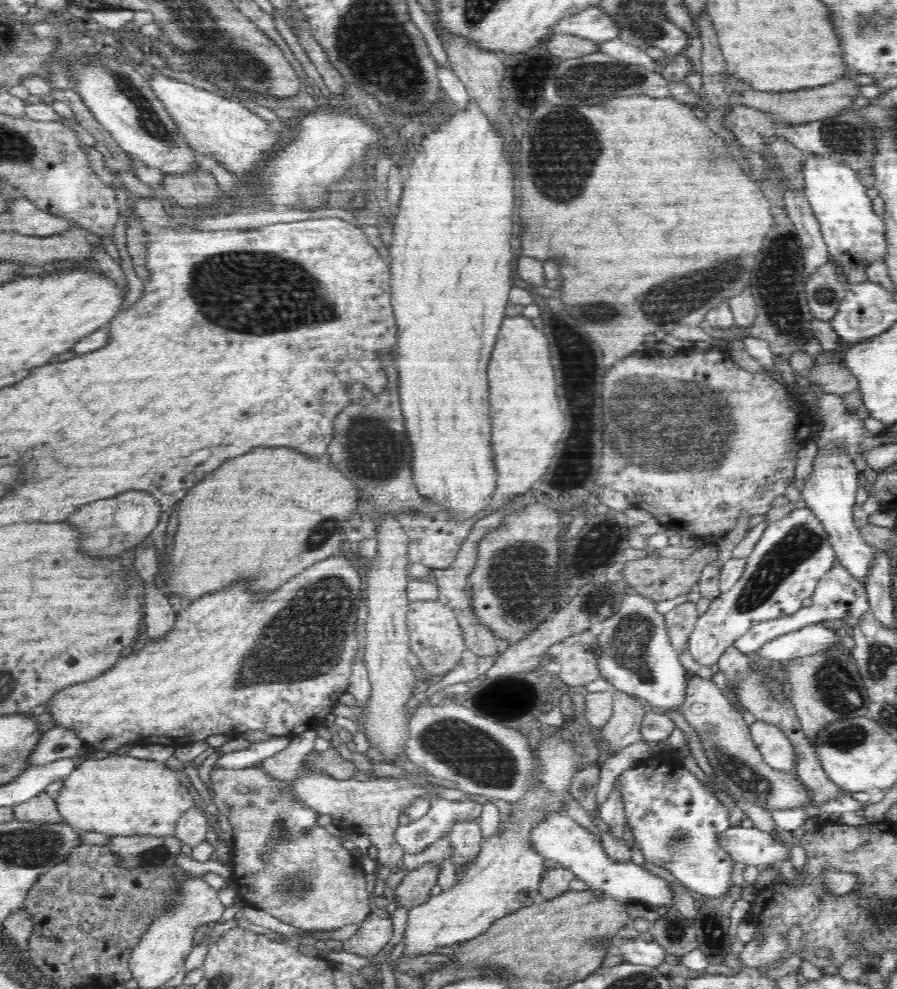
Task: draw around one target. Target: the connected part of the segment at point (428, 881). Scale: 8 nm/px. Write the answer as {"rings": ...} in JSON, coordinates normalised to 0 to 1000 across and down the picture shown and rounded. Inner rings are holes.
{"rings":[[[479,871],[464,880],[449,883],[449,891],[443,896],[443,916],[462,918],[480,908],[479,900],[487,894],[492,871]]]}

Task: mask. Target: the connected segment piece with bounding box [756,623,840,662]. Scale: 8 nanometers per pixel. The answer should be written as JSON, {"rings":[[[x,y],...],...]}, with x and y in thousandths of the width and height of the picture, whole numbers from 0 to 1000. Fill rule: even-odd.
{"rings":[[[910,630],[854,649],[843,661],[847,665],[856,666],[857,669],[861,667],[878,669],[884,665],[899,664],[916,659],[916,657],[923,657],[925,653],[934,649],[936,649],[935,638]]]}

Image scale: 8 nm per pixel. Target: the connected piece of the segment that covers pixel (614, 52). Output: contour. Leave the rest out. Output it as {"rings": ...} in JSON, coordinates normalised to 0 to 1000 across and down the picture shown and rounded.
{"rings":[[[691,38],[667,43],[667,52],[678,55],[688,61],[696,62],[699,65],[716,67],[725,73],[739,73],[744,64],[731,63],[720,52],[712,50],[706,44],[696,42]]]}

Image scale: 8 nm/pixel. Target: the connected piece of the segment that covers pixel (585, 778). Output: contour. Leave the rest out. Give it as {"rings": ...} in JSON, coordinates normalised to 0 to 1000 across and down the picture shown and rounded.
{"rings":[[[652,772],[638,789],[637,805],[643,808],[654,820],[666,820],[664,803],[669,790],[669,776],[666,772]]]}

